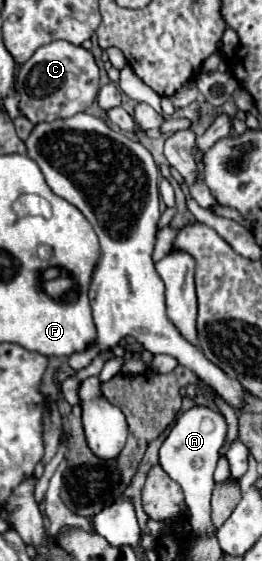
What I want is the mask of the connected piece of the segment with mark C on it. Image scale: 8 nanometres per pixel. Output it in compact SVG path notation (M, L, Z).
M54 40L38 48L18 70L16 90L20 94L20 112L34 124L86 112L96 100L98 82L100 72L90 50L66 40Z

